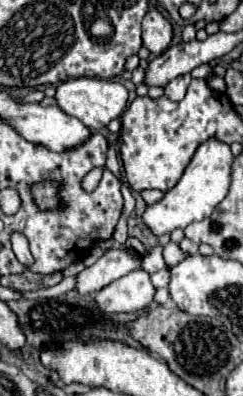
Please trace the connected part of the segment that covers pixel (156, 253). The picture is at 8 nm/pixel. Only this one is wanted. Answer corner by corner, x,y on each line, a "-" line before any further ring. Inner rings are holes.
157,245
157,247
153,247
153,251
151,251
147,257
143,257
143,265
141,265
143,271
155,273
155,271
165,269
165,261
163,261
163,257
161,257
161,249
163,249
163,247

